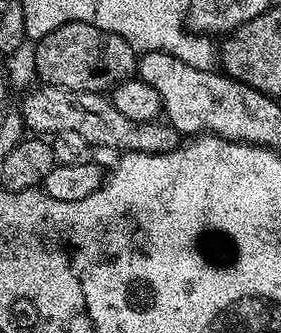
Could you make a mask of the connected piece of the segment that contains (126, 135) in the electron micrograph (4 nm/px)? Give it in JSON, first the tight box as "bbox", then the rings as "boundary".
{"bbox":[19,86,179,154],"boundary":[[[40,86],[25,96],[19,115],[22,125],[30,133],[54,134],[59,131],[75,131],[94,149],[114,148],[117,154],[142,152],[163,154],[171,152],[179,143],[179,133],[168,122],[131,122],[127,114],[115,110],[112,99],[99,92],[80,92],[70,88]]]}

